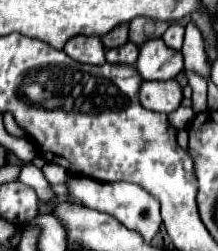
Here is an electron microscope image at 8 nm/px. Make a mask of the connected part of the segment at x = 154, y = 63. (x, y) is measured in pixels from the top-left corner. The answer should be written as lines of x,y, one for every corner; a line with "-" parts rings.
152,39
142,45
136,69
146,81
168,81
184,69
184,63
178,51
166,47
162,39

